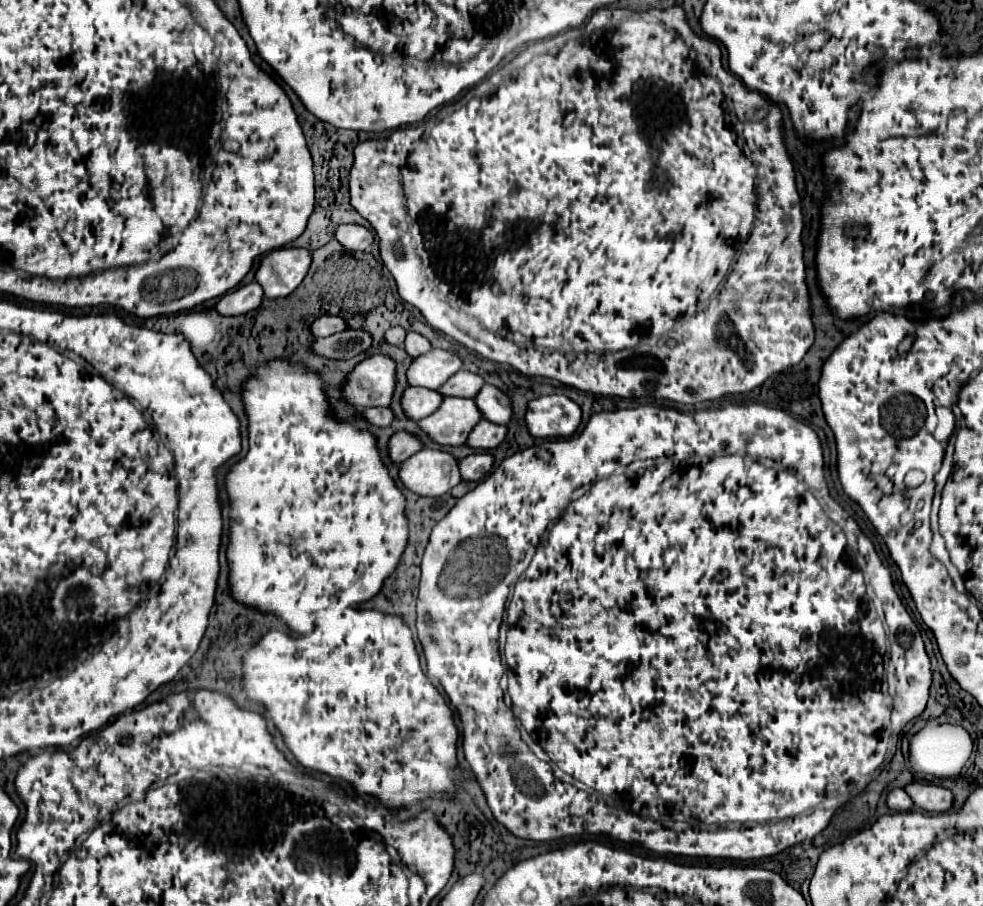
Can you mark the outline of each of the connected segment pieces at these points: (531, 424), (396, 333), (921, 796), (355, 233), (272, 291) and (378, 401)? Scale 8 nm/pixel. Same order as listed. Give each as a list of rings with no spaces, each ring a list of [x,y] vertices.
[[[547,395],[530,401],[526,425],[532,437],[570,437],[580,425],[580,407],[566,395]]]
[[[392,327],[392,329],[388,329],[386,331],[386,341],[388,343],[392,343],[392,345],[402,345],[404,343],[404,337],[406,337],[406,329],[404,327]]]
[[[910,783],[904,787],[906,793],[912,797],[914,805],[928,813],[944,813],[952,809],[954,797],[952,791],[940,785],[924,785],[924,783]]]
[[[340,225],[336,239],[350,251],[368,251],[374,245],[374,235],[362,225]]]
[[[282,247],[268,253],[256,271],[256,281],[262,285],[264,297],[276,299],[290,295],[306,277],[310,263],[312,255],[308,249]]]
[[[372,355],[354,367],[342,397],[360,407],[388,407],[396,385],[396,363],[388,355]]]

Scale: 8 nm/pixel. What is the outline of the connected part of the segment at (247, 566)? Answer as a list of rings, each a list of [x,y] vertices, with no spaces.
[[[278,357],[278,359],[270,359],[270,361],[260,363],[252,371],[252,375],[242,383],[242,405],[244,405],[244,411],[248,417],[248,453],[236,465],[232,465],[230,471],[226,473],[226,489],[228,489],[228,497],[230,497],[230,535],[228,535],[228,549],[226,549],[226,559],[228,559],[228,569],[230,569],[228,571],[230,595],[236,603],[240,603],[248,609],[282,619],[286,623],[286,627],[294,633],[306,631],[310,613],[316,611],[322,595],[336,597],[338,601],[344,601],[350,605],[362,605],[362,603],[370,601],[372,597],[376,597],[378,591],[382,589],[386,577],[390,577],[396,571],[396,567],[402,559],[402,553],[408,545],[408,533],[410,533],[408,519],[404,513],[404,505],[406,505],[404,493],[400,491],[400,487],[392,479],[390,469],[384,465],[378,445],[376,445],[376,437],[370,431],[362,431],[348,421],[336,419],[334,411],[328,403],[326,387],[328,385],[322,379],[322,375],[318,371],[306,367],[300,361]]]

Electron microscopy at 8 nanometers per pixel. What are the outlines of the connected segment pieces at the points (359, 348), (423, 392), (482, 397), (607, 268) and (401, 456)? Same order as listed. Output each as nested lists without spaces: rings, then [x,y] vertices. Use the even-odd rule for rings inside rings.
[[[348,329],[324,339],[316,339],[312,349],[328,359],[352,359],[372,347],[372,337],[364,329]]]
[[[408,387],[402,395],[402,407],[410,419],[420,421],[430,413],[434,413],[440,407],[442,399],[444,397],[438,391],[426,387]]]
[[[484,385],[474,401],[476,401],[478,409],[482,411],[484,419],[488,419],[488,421],[494,421],[498,425],[508,425],[508,421],[512,419],[510,397],[494,385]]]
[[[672,7],[672,9],[666,9],[666,11],[652,9],[652,11],[642,11],[642,13],[632,13],[632,11],[622,11],[622,9],[600,9],[598,13],[594,13],[594,19],[592,19],[590,25],[584,25],[582,29],[570,29],[562,35],[556,35],[556,37],[540,41],[540,43],[532,43],[512,63],[508,63],[506,67],[494,71],[486,81],[482,81],[480,85],[470,89],[464,97],[460,97],[452,105],[442,107],[440,111],[448,111],[446,117],[442,117],[442,119],[436,117],[434,121],[430,119],[430,121],[418,125],[416,129],[414,127],[398,129],[388,139],[360,143],[354,149],[354,165],[352,165],[352,171],[350,171],[350,203],[376,229],[376,237],[380,241],[382,261],[384,261],[384,265],[388,267],[388,271],[392,273],[392,277],[396,281],[400,299],[414,305],[416,309],[420,309],[420,313],[426,317],[426,321],[434,329],[450,335],[452,339],[456,339],[464,347],[480,353],[482,357],[486,357],[490,361],[508,363],[508,365],[512,365],[514,369],[518,369],[520,373],[524,373],[528,377],[556,379],[564,385],[576,387],[576,389],[586,391],[586,393],[604,395],[604,397],[630,399],[656,397],[656,399],[670,399],[670,401],[694,405],[694,403],[700,403],[700,401],[718,399],[722,395],[748,393],[748,391],[760,387],[772,373],[780,373],[780,371],[784,371],[792,365],[798,365],[804,359],[806,351],[814,343],[812,299],[810,299],[808,285],[806,285],[804,251],[802,251],[801,235],[804,223],[800,196],[796,185],[794,185],[794,167],[792,167],[790,157],[788,157],[788,153],[784,149],[784,143],[782,143],[782,129],[780,129],[780,125],[776,127],[776,107],[774,107],[772,101],[768,101],[768,99],[764,101],[764,99],[766,99],[764,95],[746,89],[742,85],[742,81],[738,81],[738,77],[734,77],[732,73],[722,69],[718,45],[714,41],[704,41],[698,35],[694,35],[692,29],[688,27],[688,23],[684,19],[684,11],[680,7]],[[520,57],[532,57],[532,59],[528,63],[520,63]],[[726,97],[730,97],[730,105],[734,105],[734,115],[738,117],[738,121],[746,121],[746,125],[766,125],[766,129],[738,129],[742,133],[742,135],[738,135],[736,129],[734,129],[734,121],[728,119]],[[460,317],[468,317],[472,321],[472,325],[460,325]]]
[[[398,431],[398,433],[394,433],[394,435],[390,437],[388,447],[390,447],[390,457],[392,457],[392,461],[394,461],[394,463],[402,463],[402,461],[406,461],[408,457],[412,457],[414,453],[418,453],[418,451],[424,447],[424,443],[422,443],[416,435],[412,435],[412,433],[408,433],[408,431]]]

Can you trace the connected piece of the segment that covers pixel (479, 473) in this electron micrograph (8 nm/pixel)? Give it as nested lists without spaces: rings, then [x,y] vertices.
[[[472,453],[460,459],[460,473],[466,481],[478,481],[486,477],[494,467],[494,457],[490,453]]]

